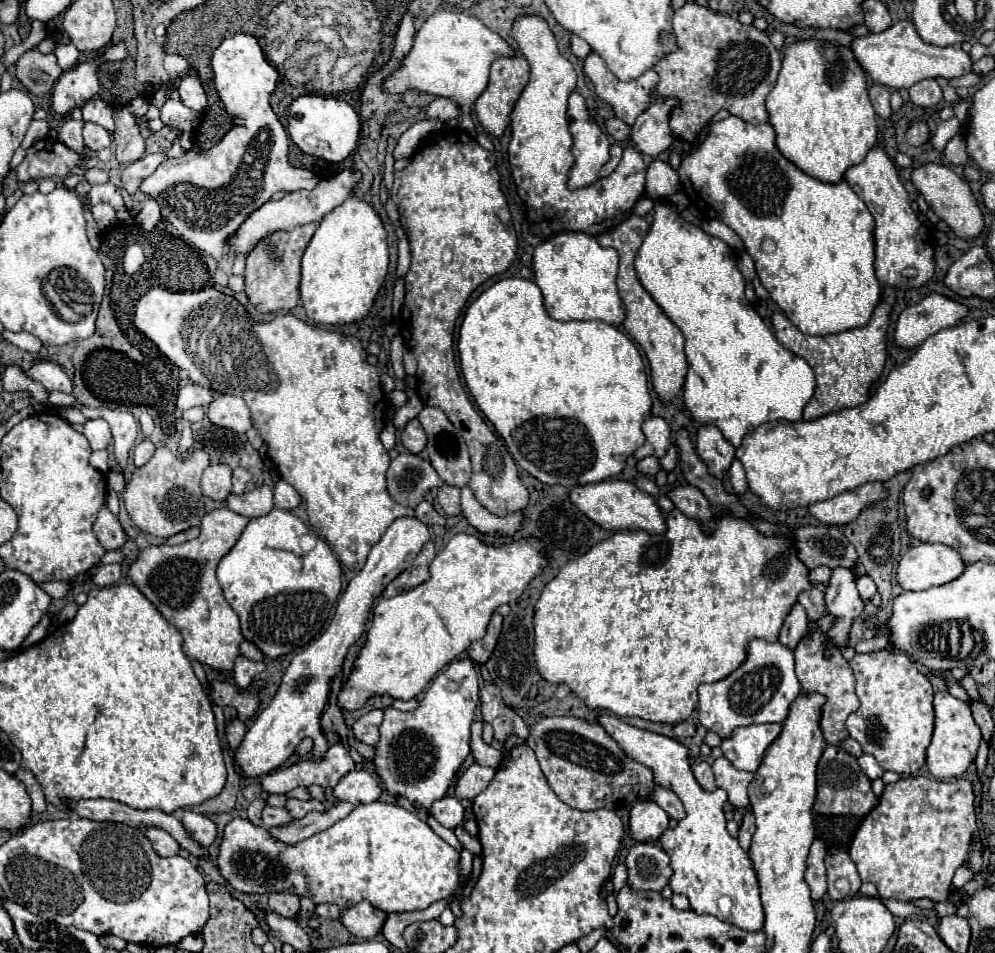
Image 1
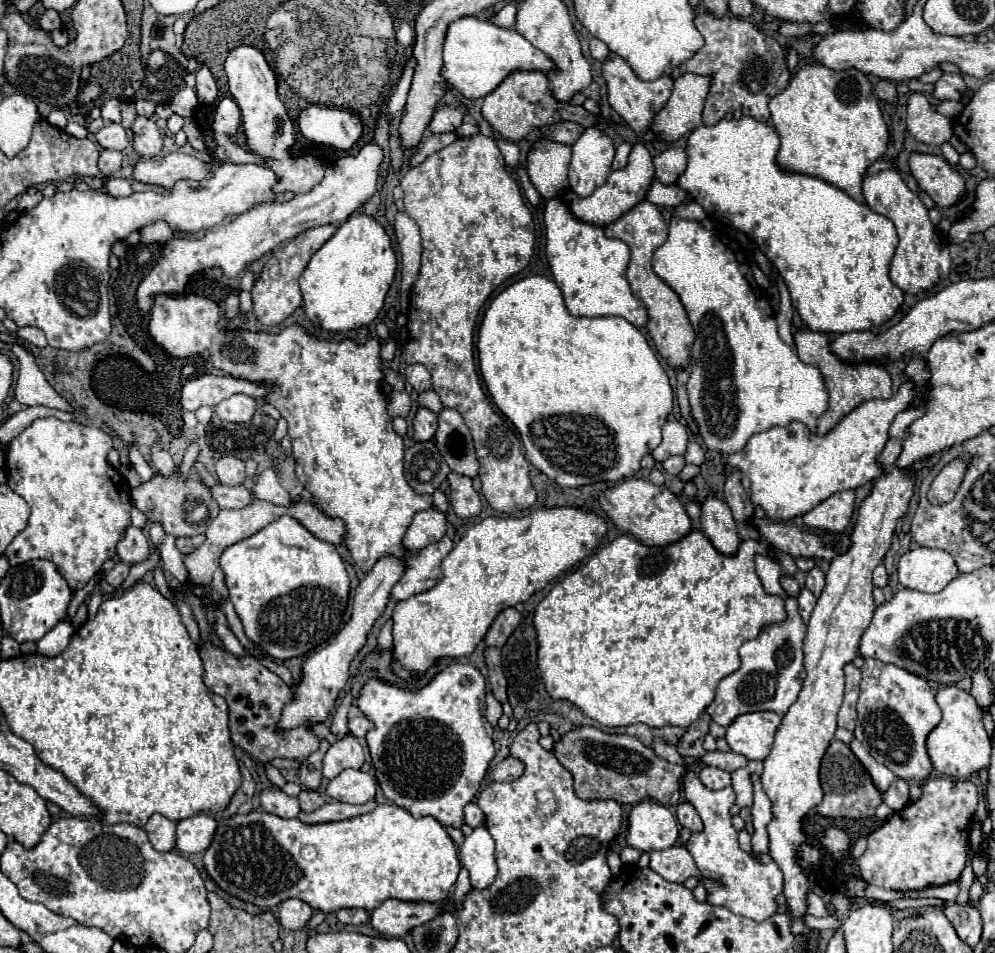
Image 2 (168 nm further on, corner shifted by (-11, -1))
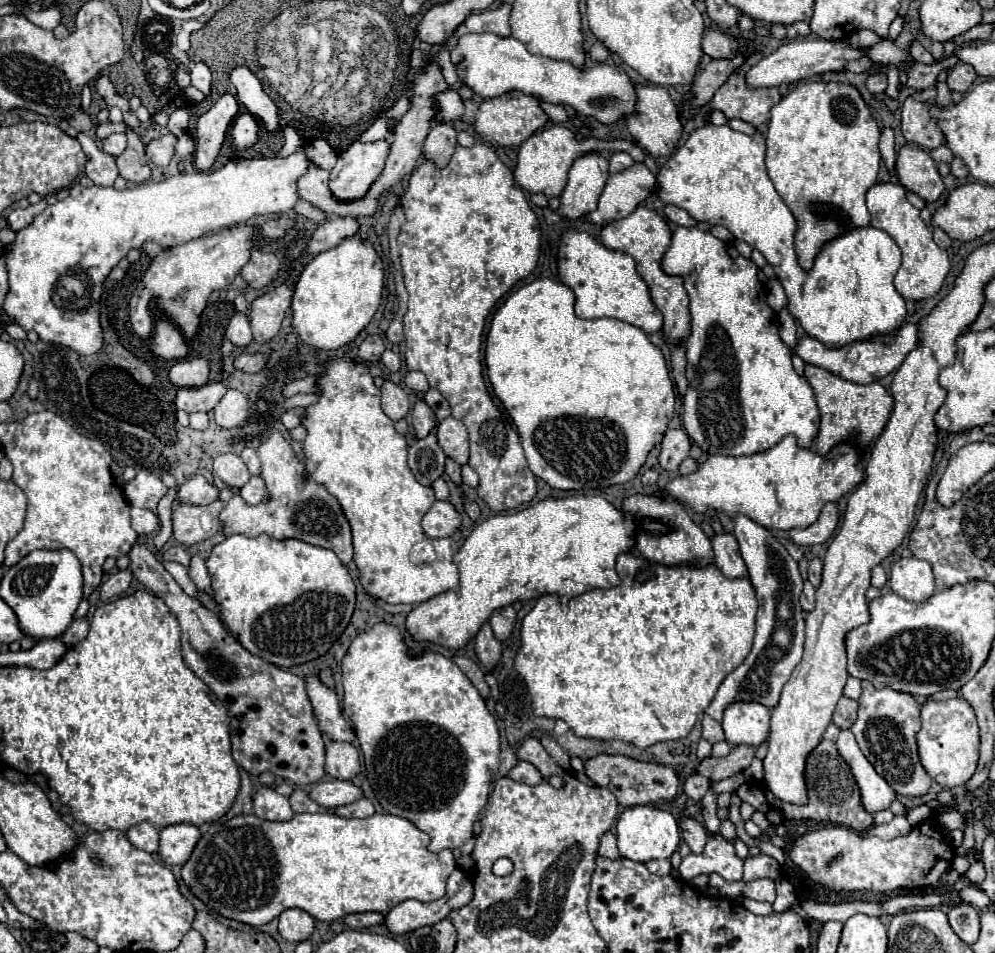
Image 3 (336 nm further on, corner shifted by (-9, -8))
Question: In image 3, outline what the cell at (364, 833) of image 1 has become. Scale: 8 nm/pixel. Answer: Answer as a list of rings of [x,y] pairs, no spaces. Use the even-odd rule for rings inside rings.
[[[298,813],[290,821],[282,821],[282,823],[264,821],[264,819],[256,817],[256,815],[236,815],[236,817],[232,817],[226,823],[212,823],[210,825],[210,829],[202,835],[202,839],[196,845],[196,849],[192,851],[190,859],[184,863],[182,879],[190,887],[190,891],[198,899],[202,899],[210,909],[214,909],[216,913],[220,913],[224,917],[230,917],[230,919],[236,919],[236,921],[244,921],[244,923],[254,925],[254,927],[270,923],[284,909],[290,909],[290,907],[304,909],[306,913],[310,913],[318,921],[334,921],[334,919],[346,917],[350,913],[366,913],[366,911],[378,911],[378,913],[384,915],[394,905],[398,905],[398,903],[402,903],[406,899],[436,901],[436,899],[444,897],[446,879],[456,869],[456,859],[454,859],[450,849],[444,849],[440,853],[430,853],[428,851],[428,843],[430,843],[430,837],[424,831],[414,827],[408,819],[402,819],[402,817],[396,817],[396,815],[390,815],[390,813],[376,813],[376,815],[366,817],[366,819],[346,819],[346,817],[338,817],[338,815],[332,815],[332,813]]]

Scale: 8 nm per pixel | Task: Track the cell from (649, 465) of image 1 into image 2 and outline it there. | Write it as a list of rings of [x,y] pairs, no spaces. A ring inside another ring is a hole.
[[[672,456],[672,458],[668,458],[668,460],[664,460],[662,462],[662,466],[664,466],[664,470],[668,472],[668,474],[680,474],[680,470],[684,468],[684,456]]]

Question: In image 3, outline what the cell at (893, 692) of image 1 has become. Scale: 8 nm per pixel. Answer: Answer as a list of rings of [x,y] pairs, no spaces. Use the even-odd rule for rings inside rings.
[[[862,681],[862,695],[858,703],[860,703],[858,719],[850,731],[854,733],[862,753],[866,753],[866,759],[874,765],[876,773],[888,781],[896,795],[906,797],[926,795],[932,785],[932,779],[918,757],[916,733],[920,731],[922,721],[920,705],[916,703],[916,699],[910,693],[894,691],[890,687],[876,689],[874,685],[870,685],[870,681]]]

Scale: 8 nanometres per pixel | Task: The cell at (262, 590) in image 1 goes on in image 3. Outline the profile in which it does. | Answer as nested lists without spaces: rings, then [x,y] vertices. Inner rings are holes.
[[[230,535],[206,559],[222,621],[244,649],[278,667],[292,667],[324,655],[346,629],[356,585],[330,551],[298,539]]]

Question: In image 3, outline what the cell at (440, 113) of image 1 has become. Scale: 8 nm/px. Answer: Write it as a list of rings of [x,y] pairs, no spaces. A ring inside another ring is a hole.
[[[438,121],[430,127],[430,133],[424,141],[424,155],[432,159],[438,167],[446,167],[456,147],[456,129],[452,123]]]

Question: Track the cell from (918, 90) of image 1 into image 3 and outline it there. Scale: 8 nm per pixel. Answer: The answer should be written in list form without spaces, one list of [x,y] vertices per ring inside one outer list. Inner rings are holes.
[[[958,63],[950,73],[948,73],[948,89],[950,91],[958,91],[958,93],[966,93],[968,87],[974,83],[976,79],[976,71],[972,69],[972,65],[966,63]]]

